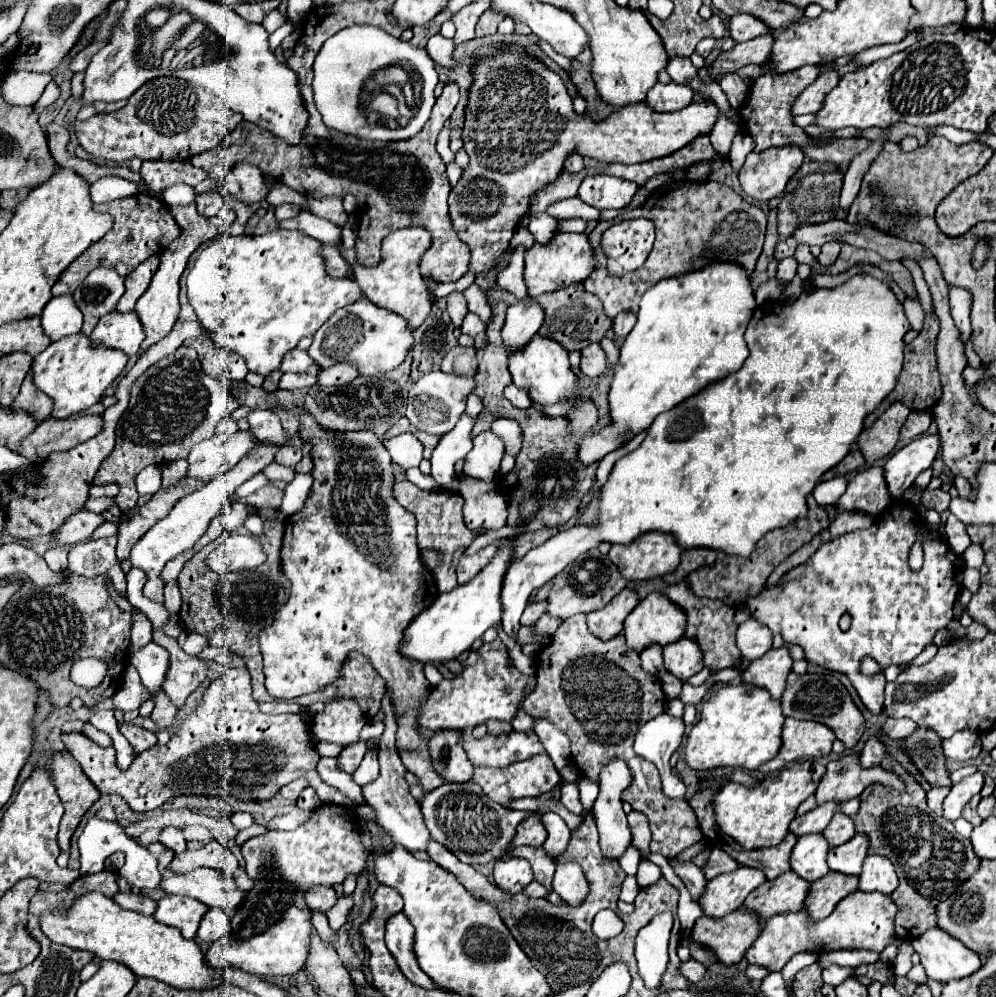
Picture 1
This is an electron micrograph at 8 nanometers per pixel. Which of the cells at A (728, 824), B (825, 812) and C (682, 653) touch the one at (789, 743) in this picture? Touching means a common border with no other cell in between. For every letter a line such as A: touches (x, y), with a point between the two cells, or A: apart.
A: touches (790, 763)
B: apart
C: apart

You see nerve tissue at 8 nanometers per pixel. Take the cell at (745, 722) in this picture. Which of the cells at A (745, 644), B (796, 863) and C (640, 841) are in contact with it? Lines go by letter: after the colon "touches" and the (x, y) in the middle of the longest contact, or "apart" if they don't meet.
A: apart
B: apart
C: apart

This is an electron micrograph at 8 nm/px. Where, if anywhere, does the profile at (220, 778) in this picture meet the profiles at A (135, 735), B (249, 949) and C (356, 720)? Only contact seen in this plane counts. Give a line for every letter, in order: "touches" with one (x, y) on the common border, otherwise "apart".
A: touches (145, 750)
B: touches (337, 805)
C: touches (310, 726)

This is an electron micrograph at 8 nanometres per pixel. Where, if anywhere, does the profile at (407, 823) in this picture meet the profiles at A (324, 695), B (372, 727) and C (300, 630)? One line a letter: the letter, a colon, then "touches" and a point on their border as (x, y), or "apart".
A: touches (381, 699)
B: touches (382, 733)
C: touches (396, 730)

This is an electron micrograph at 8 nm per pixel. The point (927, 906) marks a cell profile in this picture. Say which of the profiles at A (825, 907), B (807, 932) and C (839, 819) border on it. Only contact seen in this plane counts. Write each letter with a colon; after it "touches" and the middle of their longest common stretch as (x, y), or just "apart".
A: apart
B: touches (895, 914)
C: touches (854, 825)

